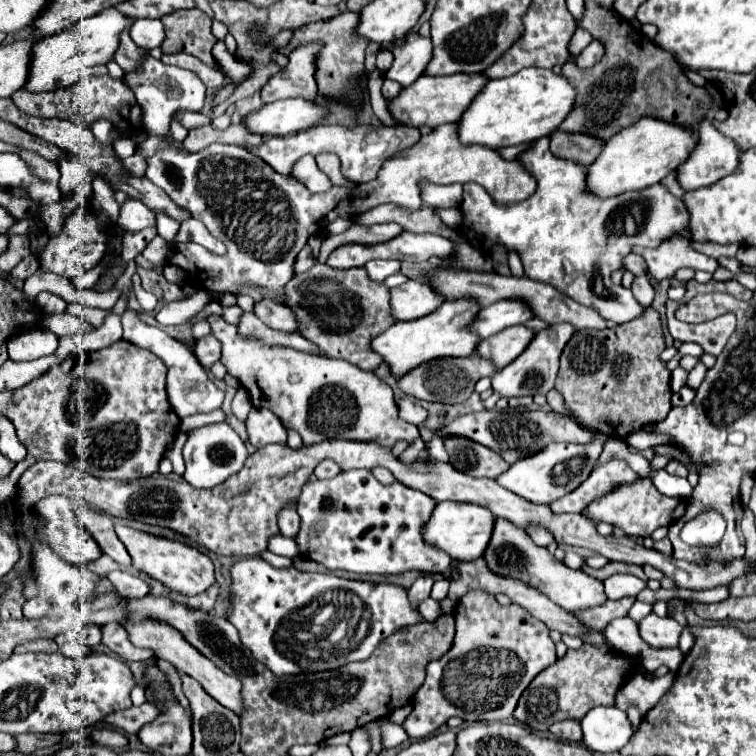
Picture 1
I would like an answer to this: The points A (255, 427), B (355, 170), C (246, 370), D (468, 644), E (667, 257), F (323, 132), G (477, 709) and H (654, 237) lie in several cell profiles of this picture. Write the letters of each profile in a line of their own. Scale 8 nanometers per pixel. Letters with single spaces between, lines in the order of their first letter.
A
B F
C
D G
E
H

